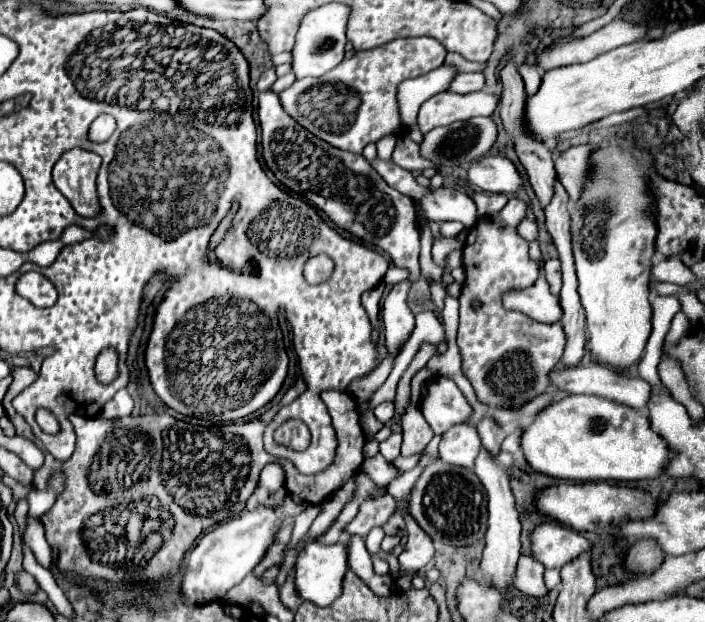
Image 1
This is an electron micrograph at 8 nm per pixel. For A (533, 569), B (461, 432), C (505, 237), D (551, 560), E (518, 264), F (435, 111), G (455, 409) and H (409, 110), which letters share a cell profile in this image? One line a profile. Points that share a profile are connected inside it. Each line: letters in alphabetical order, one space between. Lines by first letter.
A
B
C E
D
F
G
H

